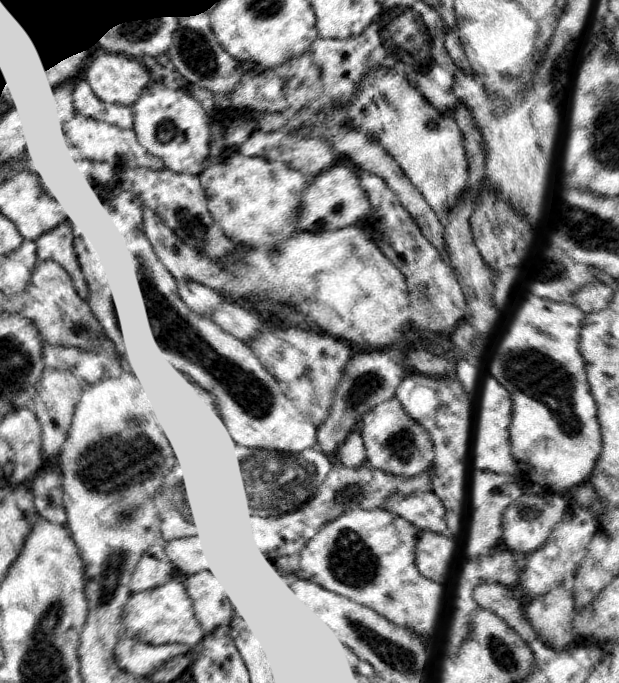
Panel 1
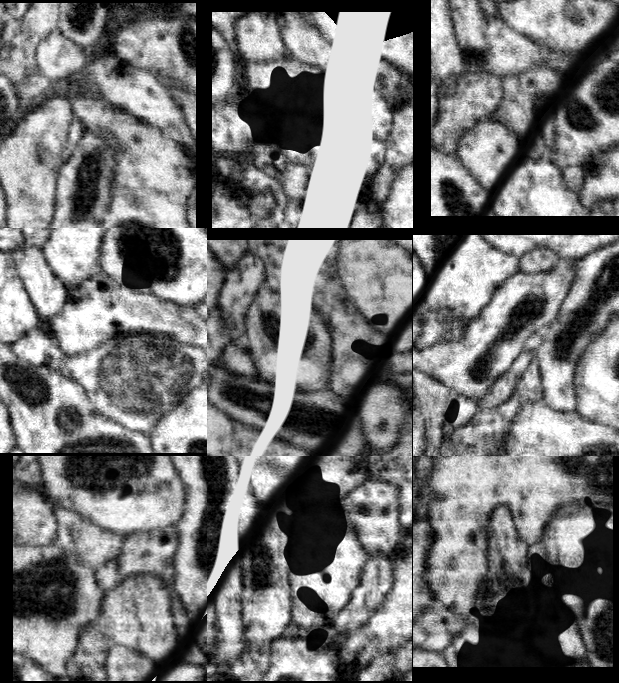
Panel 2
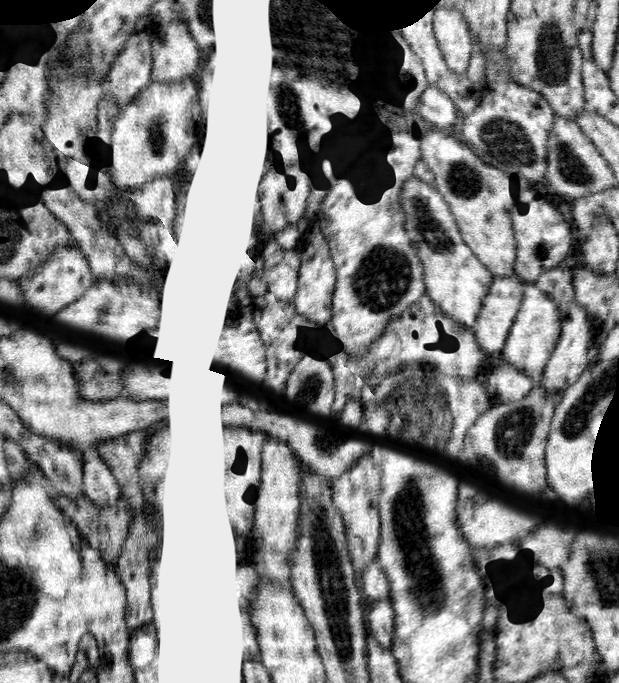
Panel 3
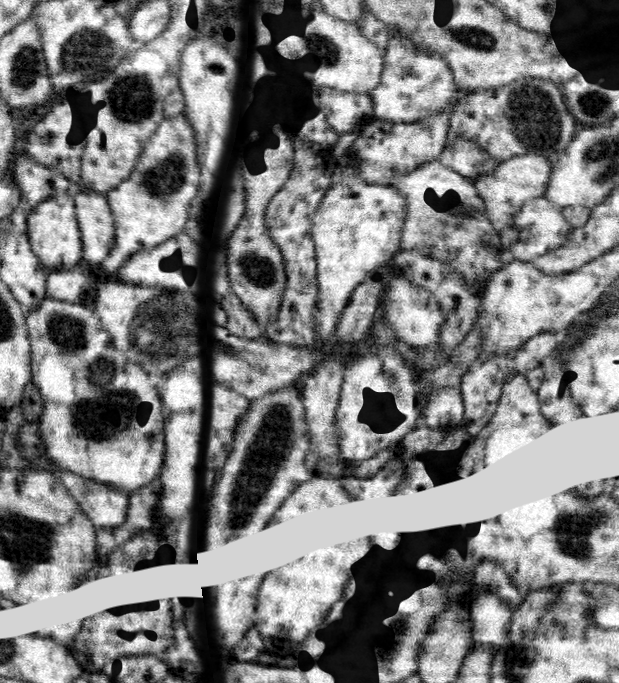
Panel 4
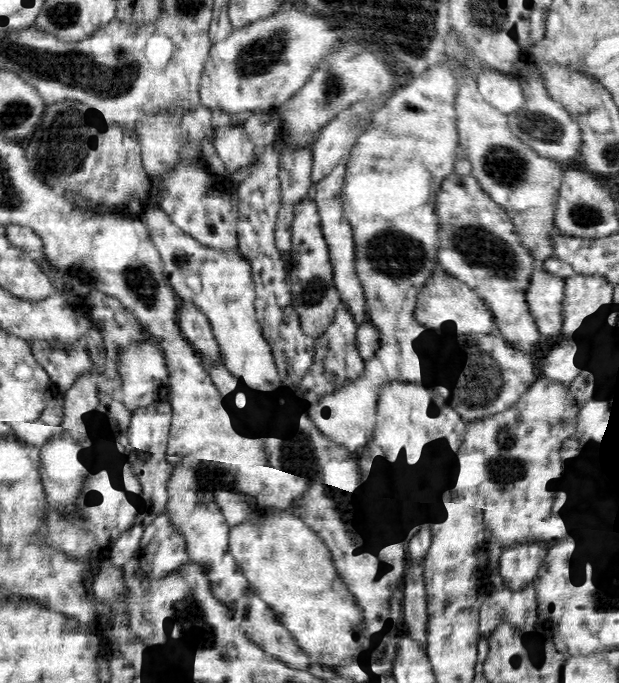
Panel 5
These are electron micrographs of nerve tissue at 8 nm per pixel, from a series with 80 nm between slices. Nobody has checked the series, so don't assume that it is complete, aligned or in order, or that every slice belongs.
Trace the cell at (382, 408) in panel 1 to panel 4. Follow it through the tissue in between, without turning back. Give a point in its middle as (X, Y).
(254, 273)

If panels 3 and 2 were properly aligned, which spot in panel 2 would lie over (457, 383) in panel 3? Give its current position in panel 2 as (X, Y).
(84, 345)

